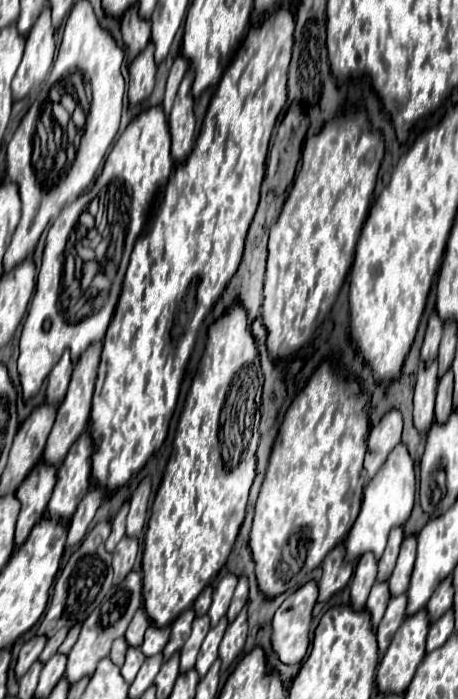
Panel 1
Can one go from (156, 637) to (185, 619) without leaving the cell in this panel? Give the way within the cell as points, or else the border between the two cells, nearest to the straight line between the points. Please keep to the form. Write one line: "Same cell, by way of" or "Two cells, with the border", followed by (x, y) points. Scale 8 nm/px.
Two cells, with the border (162, 654), (164, 648), (166, 647), (166, 644), (168, 644), (168, 642), (170, 641), (171, 627)

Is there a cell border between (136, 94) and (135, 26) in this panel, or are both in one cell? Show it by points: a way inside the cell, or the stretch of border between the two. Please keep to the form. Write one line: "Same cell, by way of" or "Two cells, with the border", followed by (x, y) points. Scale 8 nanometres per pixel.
Two cells, with the border (130, 62), (134, 61), (144, 51), (144, 48), (146, 48), (146, 46), (149, 43), (151, 43)

